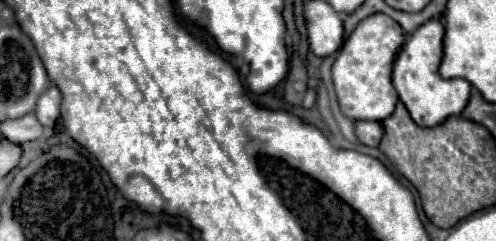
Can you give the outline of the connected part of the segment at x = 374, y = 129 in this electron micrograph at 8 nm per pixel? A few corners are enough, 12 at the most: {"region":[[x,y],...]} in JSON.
{"region":[[357,120],[361,144],[379,146],[381,122]]}

